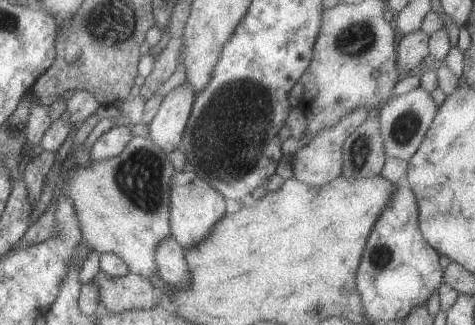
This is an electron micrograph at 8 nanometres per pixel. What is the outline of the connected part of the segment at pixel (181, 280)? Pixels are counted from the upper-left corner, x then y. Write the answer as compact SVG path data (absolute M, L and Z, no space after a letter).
M169 235L167 239L161 241L155 253L159 275L173 289L185 289L187 285L191 285L189 267L187 267L183 251L184 249L177 243L175 237Z

